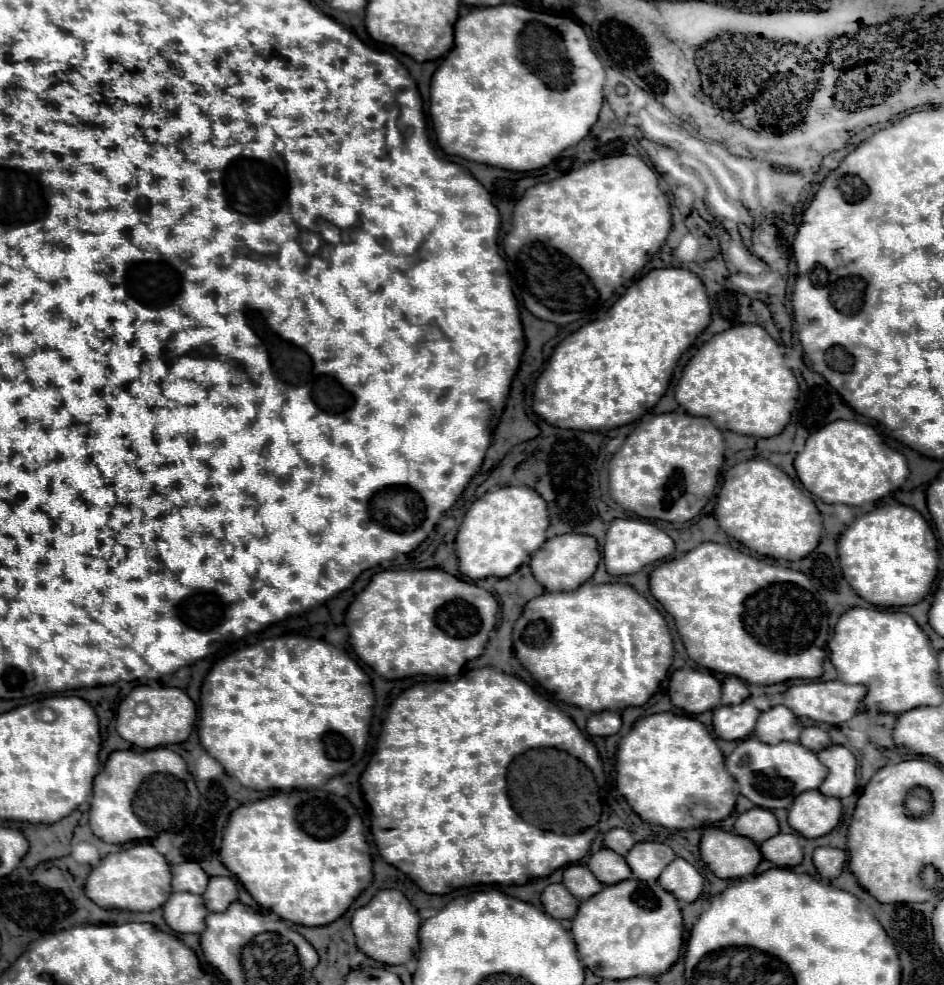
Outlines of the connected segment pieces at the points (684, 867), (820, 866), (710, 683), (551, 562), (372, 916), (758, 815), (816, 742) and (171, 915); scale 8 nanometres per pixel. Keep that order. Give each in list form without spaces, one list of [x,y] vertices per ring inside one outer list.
[[[675,858],[659,876],[659,884],[683,902],[695,902],[703,892],[701,874],[683,858]]]
[[[815,848],[813,852],[813,864],[823,880],[839,878],[845,860],[847,860],[847,854],[839,848]]]
[[[679,668],[669,678],[669,698],[687,714],[701,714],[721,704],[721,684],[709,672]]]
[[[563,534],[563,536],[553,536],[549,538],[533,556],[531,556],[531,572],[537,578],[539,584],[547,592],[571,592],[577,590],[581,584],[585,584],[595,568],[599,564],[599,552],[597,552],[597,542],[589,536],[581,534]]]
[[[379,890],[373,900],[355,912],[351,920],[357,948],[365,952],[369,958],[383,964],[405,964],[415,958],[417,952],[417,932],[421,926],[421,918],[413,910],[407,896],[399,890]]]
[[[751,808],[735,820],[735,832],[739,836],[745,836],[745,838],[761,844],[761,842],[769,840],[771,836],[779,834],[779,824],[777,824],[777,818],[773,816],[773,812],[769,812],[765,808]]]
[[[807,726],[803,732],[801,732],[801,738],[799,738],[799,744],[809,748],[811,752],[819,752],[821,748],[827,748],[831,744],[829,736],[825,730],[821,730],[819,726]]]
[[[173,892],[163,904],[165,922],[175,932],[199,934],[205,930],[207,908],[201,896],[191,892]]]

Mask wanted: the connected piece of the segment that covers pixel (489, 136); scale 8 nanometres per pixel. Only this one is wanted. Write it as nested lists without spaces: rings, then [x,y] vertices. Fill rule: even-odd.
[[[513,4],[475,8],[457,20],[455,44],[431,78],[429,114],[433,120],[433,130],[437,134],[437,142],[445,154],[461,156],[471,162],[479,162],[479,164],[487,164],[487,166],[495,166],[495,168],[503,168],[503,170],[511,170],[511,172],[531,172],[531,170],[539,170],[539,168],[551,164],[565,148],[579,144],[589,134],[589,130],[597,122],[599,110],[603,106],[603,84],[605,84],[603,64],[591,50],[589,38],[577,22],[573,22],[569,18],[551,18],[551,16],[545,16],[545,14],[527,10],[527,8],[519,8]]]

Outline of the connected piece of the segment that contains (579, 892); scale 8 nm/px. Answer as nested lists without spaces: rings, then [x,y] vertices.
[[[583,864],[567,866],[563,872],[563,884],[569,888],[569,892],[573,892],[573,896],[577,896],[577,900],[587,900],[603,888],[603,884]]]

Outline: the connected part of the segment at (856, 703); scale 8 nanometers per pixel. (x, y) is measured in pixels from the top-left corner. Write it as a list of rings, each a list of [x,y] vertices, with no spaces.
[[[831,680],[831,682],[805,682],[805,684],[795,684],[789,686],[785,692],[781,694],[773,694],[769,696],[769,706],[777,706],[777,704],[785,704],[795,716],[799,718],[809,718],[813,722],[819,724],[841,724],[847,722],[853,714],[857,714],[863,706],[861,700],[867,694],[865,686],[849,686],[841,680]]]

